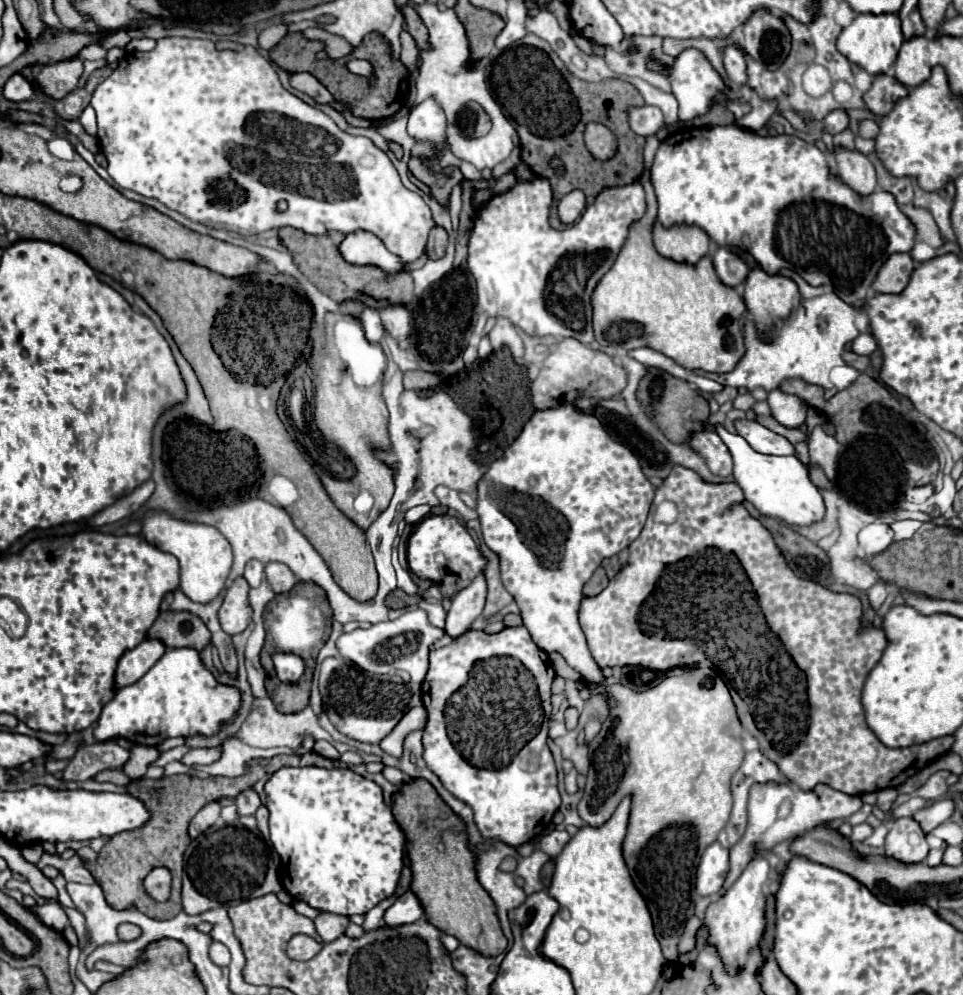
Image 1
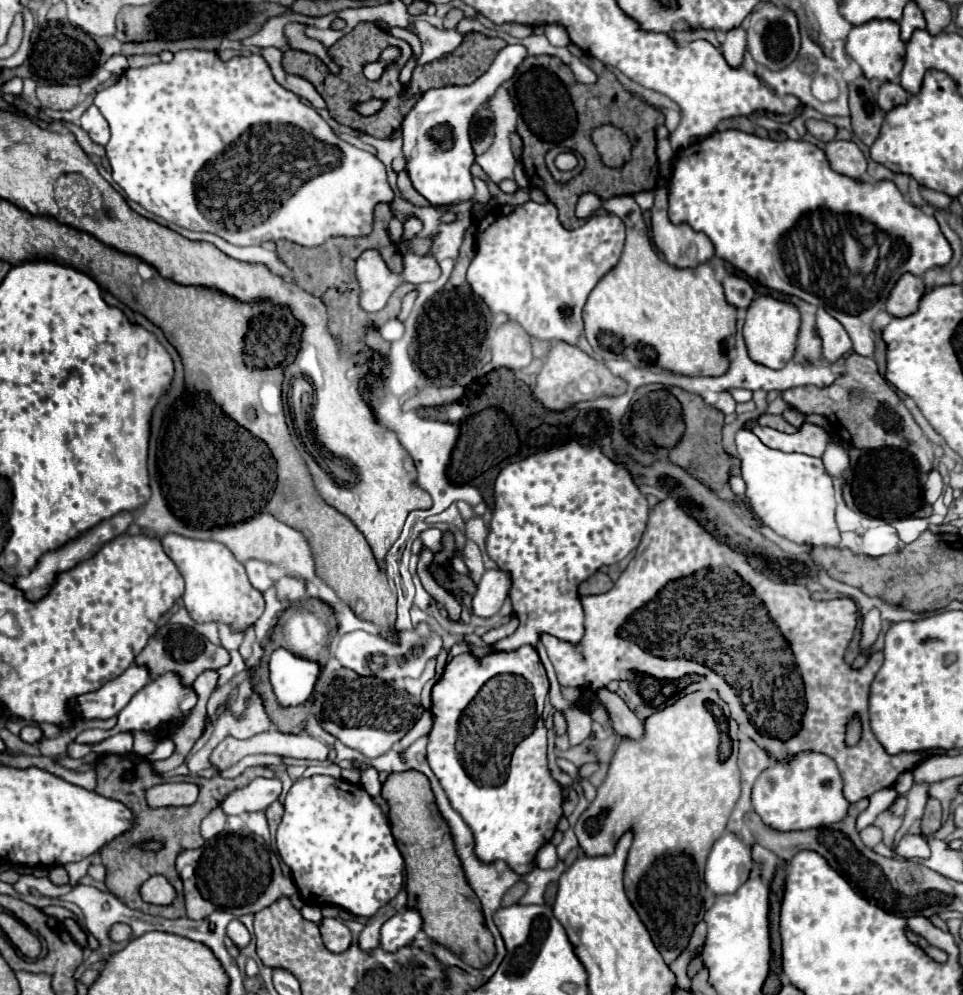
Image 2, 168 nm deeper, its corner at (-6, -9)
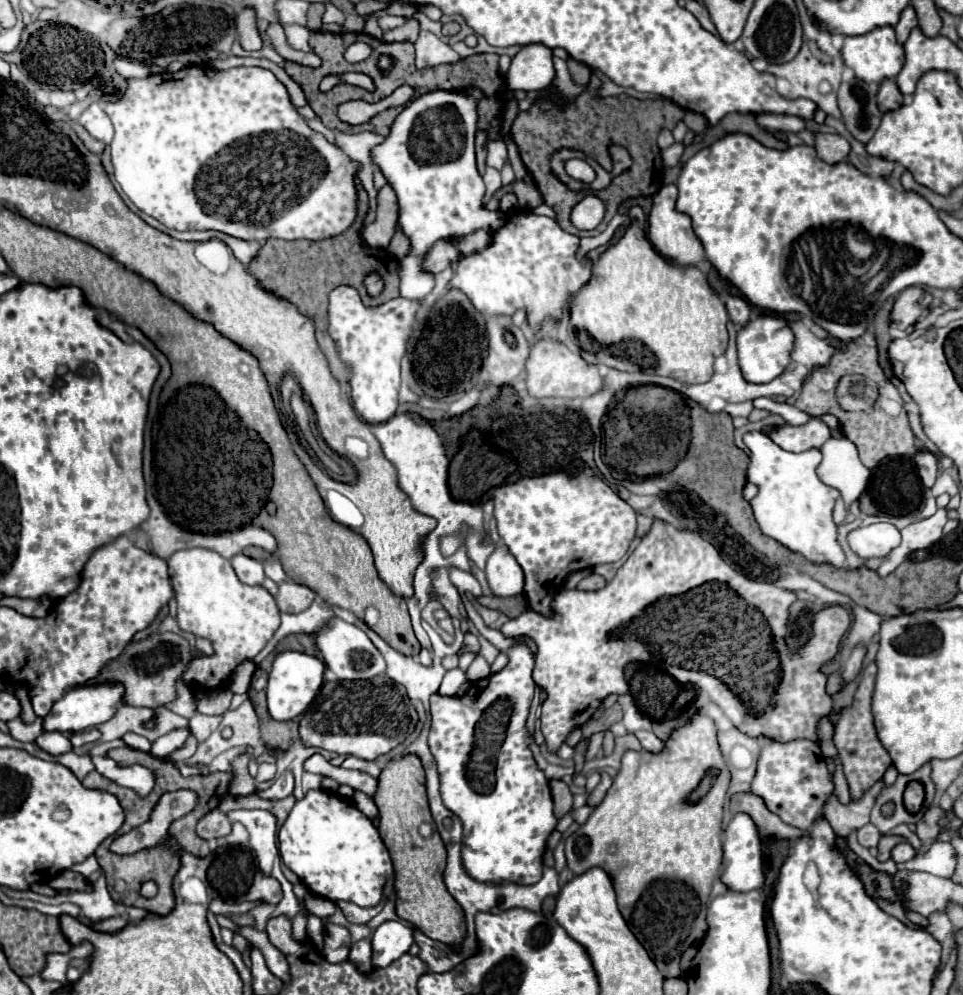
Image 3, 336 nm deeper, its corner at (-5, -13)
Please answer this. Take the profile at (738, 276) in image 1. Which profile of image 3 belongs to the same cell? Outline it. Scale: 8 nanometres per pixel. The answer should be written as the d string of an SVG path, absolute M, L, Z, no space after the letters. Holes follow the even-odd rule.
M727 297L725 305L727 305L729 319L731 319L735 325L741 325L741 327L743 327L743 325L749 323L751 305L749 305L743 297Z

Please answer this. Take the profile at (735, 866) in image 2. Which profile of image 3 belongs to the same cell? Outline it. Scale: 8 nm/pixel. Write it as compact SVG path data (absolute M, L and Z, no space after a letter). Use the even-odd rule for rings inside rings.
M735 813L727 825L723 857L727 867L721 873L721 879L729 889L751 891L763 885L761 839L757 825L747 813Z

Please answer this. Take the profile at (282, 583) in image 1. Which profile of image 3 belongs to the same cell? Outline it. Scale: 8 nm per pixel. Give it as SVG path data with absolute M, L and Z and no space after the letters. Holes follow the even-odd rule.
M283 581L275 599L281 613L301 613L313 603L315 593L309 587L299 585L295 581Z

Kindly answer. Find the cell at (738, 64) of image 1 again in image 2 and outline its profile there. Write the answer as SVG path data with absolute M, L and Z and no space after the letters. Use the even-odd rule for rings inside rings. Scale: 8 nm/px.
M738 27L736 31L728 31L726 41L720 45L720 49L726 63L734 69L740 69L746 53L746 31L742 27Z

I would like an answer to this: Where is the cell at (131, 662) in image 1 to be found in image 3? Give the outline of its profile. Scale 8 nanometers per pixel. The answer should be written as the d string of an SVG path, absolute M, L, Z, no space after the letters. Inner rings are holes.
M95 685L95 687L79 687L65 693L61 699L57 699L51 707L51 711L43 717L43 731L61 731L61 733L79 733L83 729L89 729L93 725L105 723L113 717L115 707L123 699L123 685Z

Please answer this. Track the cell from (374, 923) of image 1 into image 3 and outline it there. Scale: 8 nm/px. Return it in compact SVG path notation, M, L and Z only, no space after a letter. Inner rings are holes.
M363 939L363 941L357 941L357 943L351 945L349 961L355 963L361 973L371 973L373 971L373 965L371 965L371 943L369 943L369 939Z

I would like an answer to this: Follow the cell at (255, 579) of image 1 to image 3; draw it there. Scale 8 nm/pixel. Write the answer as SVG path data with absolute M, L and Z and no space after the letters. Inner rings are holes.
M243 553L233 555L233 557L231 557L231 565L233 565L237 577L239 577L245 585L261 585L263 579L265 579L263 563L257 561L257 559L251 559L251 557L243 555Z

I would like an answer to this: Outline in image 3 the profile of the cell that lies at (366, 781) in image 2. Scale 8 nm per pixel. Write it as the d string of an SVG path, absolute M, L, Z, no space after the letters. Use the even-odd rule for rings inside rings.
M357 791L357 793L353 795L353 803L355 803L355 807L357 807L365 817L369 817L369 819L375 819L375 817L377 817L377 807L375 807L373 799L367 799L367 795L363 795L361 791Z

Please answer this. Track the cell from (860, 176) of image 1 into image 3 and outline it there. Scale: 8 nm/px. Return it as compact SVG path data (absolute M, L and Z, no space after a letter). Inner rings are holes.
M815 133L815 151L825 163L839 163L849 157L849 141L841 135Z

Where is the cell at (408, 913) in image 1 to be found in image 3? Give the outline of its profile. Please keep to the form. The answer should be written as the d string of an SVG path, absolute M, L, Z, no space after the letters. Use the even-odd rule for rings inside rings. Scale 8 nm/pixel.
M385 921L371 937L373 967L387 967L409 951L413 945L413 929L403 921Z

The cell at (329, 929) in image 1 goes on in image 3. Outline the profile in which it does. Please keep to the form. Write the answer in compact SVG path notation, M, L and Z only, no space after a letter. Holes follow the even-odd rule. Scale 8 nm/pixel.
M327 923L325 925L325 947L323 947L323 957L329 963L343 963L349 957L349 931L345 927Z

